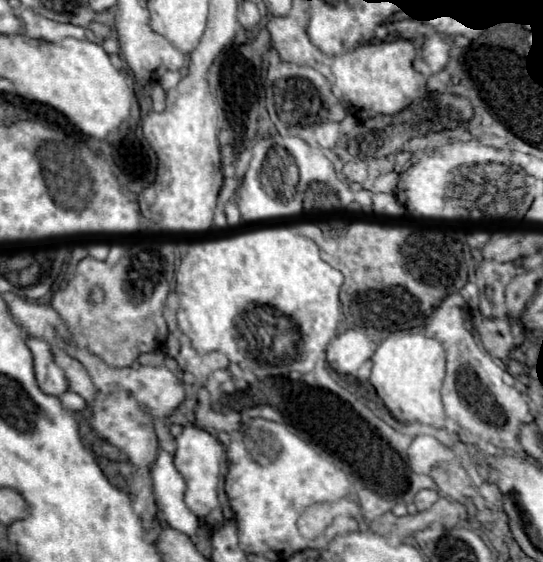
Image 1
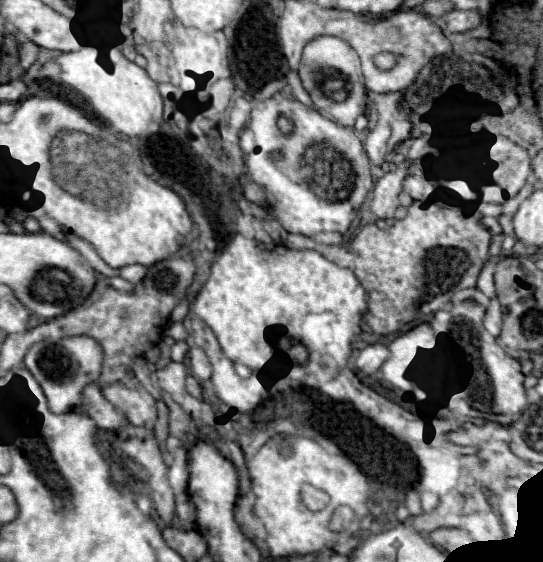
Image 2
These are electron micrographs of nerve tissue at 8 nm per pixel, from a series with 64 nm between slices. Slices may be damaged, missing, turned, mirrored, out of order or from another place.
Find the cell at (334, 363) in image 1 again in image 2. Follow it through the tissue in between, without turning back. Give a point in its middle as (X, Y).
(371, 360)

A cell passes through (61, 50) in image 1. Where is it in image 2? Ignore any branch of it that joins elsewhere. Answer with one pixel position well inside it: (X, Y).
(124, 94)

